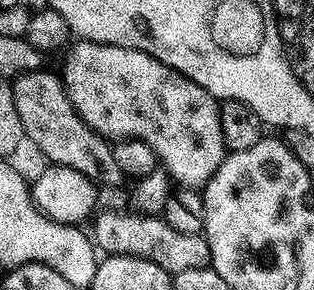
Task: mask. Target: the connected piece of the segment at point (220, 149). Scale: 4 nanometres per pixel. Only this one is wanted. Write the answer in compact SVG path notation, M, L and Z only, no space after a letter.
M78 39L65 50L64 56L66 62L60 68L62 86L79 120L91 132L110 143L141 143L154 152L157 164L169 180L171 177L176 184L195 191L206 186L228 152L220 127L220 105L213 95L183 73L177 73L139 49Z

